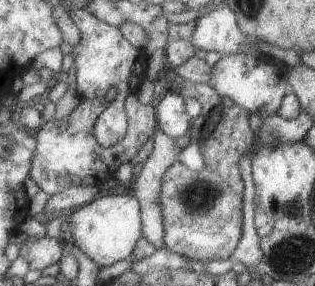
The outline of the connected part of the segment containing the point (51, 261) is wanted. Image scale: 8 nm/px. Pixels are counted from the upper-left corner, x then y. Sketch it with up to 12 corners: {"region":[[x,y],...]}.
{"region":[[50,236],[29,240],[21,255],[31,270],[62,262],[65,243]]}

